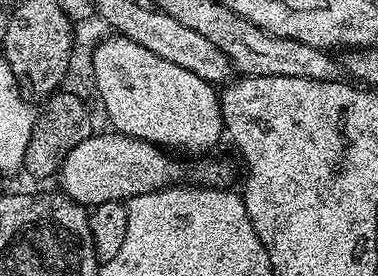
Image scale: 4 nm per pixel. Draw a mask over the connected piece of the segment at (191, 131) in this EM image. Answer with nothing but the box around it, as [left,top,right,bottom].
[92,36,216,146]

